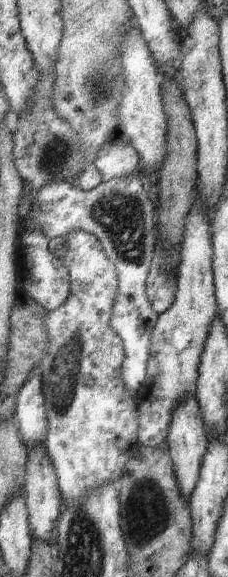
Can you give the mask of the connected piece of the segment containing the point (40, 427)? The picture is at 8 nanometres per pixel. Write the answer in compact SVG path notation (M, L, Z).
M36 369L33 376L24 384L17 397L16 422L18 423L23 437L23 444L32 450L39 444L44 445L49 432L49 417L45 395L43 394L43 381L41 372Z

